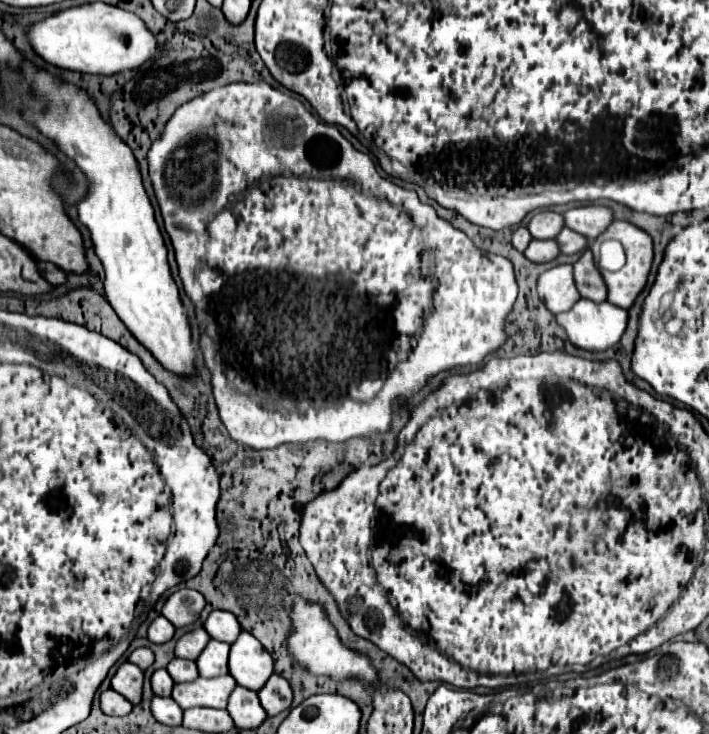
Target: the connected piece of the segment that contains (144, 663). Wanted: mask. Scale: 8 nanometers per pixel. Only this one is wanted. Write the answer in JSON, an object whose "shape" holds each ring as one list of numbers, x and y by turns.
{"shape":[[138,647,138,649,134,649,130,653,128,661,134,663,134,665,138,665,140,669,148,669,154,663,154,653,148,647]]}

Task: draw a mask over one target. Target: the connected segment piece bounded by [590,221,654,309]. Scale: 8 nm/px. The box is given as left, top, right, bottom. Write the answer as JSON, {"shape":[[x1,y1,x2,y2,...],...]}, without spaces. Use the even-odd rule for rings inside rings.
{"shape":[[612,221,612,225,590,245,594,257,598,257,598,245,604,241,604,239,618,239,622,245,624,245,624,251,626,251,626,265,616,271,616,273,608,273,608,271,602,271,602,277,606,281,606,287,608,287,608,301,612,305,618,305,622,309,628,309,634,299,638,297,638,293,642,291,642,287,646,285,646,279,648,279,648,273,650,273,650,267,652,267,652,257,654,257,654,251,652,251,652,239,646,231,638,229,636,225,628,223,628,221]]}

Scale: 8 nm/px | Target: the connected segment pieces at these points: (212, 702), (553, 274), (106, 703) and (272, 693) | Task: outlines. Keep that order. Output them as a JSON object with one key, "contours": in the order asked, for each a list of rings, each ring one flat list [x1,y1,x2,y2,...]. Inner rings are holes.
{"contours":[[[220,675,220,677,198,677,190,683,176,683,172,689,172,699,182,707,214,707,214,709,226,709,228,695,236,687,236,681,232,675]],[[556,265,546,269,540,273,536,285,540,299,554,315,572,309,572,305,580,299,580,293,572,279,572,265]],[[106,689,100,693,100,709,106,715,126,715,128,711,132,711,132,707,134,705,114,689]],[[272,675,266,681,266,685,258,691,258,697,260,697,260,703,266,709,266,713,272,717,272,715,278,715,280,711,290,707,292,689,290,689,290,685,288,685,288,681,284,677]]]}

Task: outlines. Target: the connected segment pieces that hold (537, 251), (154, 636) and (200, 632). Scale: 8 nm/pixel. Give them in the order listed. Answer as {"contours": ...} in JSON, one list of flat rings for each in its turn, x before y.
{"contours":[[[532,239,530,245,526,247,524,255,530,259,530,261,536,261,536,263,546,263,546,261,552,261,556,255,558,255,558,247,554,241,538,241,538,239]],[[158,615,148,627,150,643,166,643,172,639,172,635,174,635,174,625,162,615]],[[196,627,188,633,184,633,178,643,176,643,176,657,184,657,184,659,196,659,202,649,206,647,210,635,204,631,204,627]]]}

